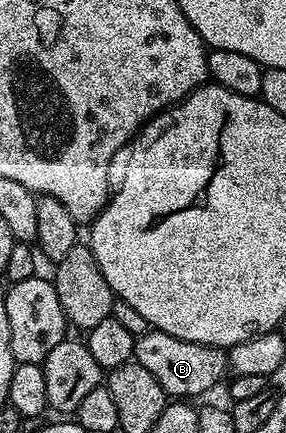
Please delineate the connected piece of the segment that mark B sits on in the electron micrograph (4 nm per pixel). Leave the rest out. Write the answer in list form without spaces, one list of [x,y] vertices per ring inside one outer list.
[[[149,328],[148,332],[136,337],[134,359],[158,383],[162,383],[164,392],[172,399],[196,399],[208,393],[220,380],[225,380],[224,373],[229,372],[228,355],[223,348],[214,345],[199,345],[174,335],[166,335],[161,329]]]

